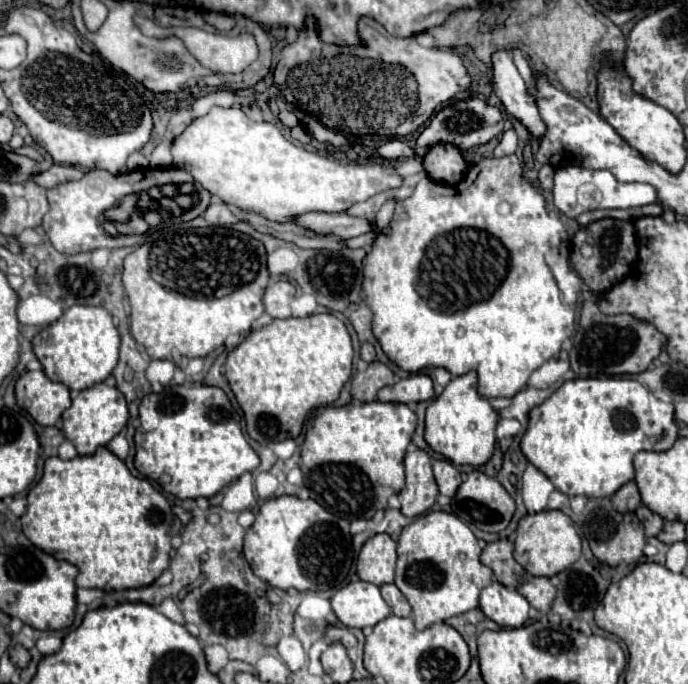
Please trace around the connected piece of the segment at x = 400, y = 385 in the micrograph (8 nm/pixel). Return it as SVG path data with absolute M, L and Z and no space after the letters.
M415 374L405 380L399 380L393 386L387 386L379 390L377 400L379 402L425 402L433 398L433 382L425 374Z

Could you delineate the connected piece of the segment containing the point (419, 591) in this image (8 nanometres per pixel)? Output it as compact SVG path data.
M427 512L425 516L419 516L415 522L405 526L397 542L397 554L399 558L395 568L395 586L403 592L403 596L411 604L413 622L415 622L415 628L419 630L477 608L479 592L493 580L491 568L479 562L481 548L477 544L475 534L457 516L447 512Z

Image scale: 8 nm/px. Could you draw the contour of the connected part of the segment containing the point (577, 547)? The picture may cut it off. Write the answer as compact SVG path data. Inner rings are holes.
M543 510L537 514L527 514L517 524L515 540L515 560L533 576L555 576L569 568L581 556L581 538L569 516L559 510Z

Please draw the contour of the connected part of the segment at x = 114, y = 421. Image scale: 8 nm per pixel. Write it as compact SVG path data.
M101 382L89 390L79 392L73 398L71 408L63 412L61 428L65 438L73 442L73 446L77 448L77 454L93 454L99 446L105 446L113 436L117 436L121 428L127 424L127 420L129 420L129 410L125 396L117 388L111 388Z

